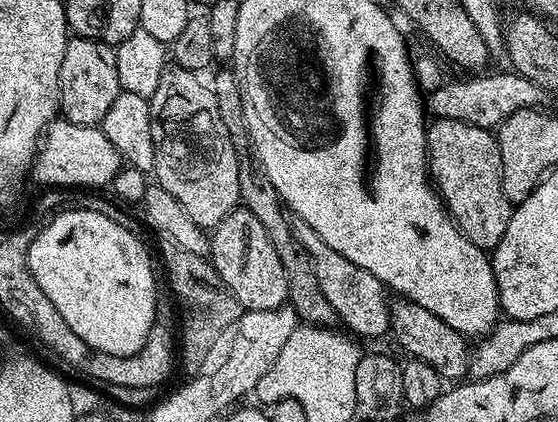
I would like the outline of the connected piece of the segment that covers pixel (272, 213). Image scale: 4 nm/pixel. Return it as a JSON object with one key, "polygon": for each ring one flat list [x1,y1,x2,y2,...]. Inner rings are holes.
{"polygon":[[231,67,221,68,224,69,213,80,210,80,210,87,218,102,218,115,222,118,222,126,226,126,230,134,230,142,234,142,234,150,238,154,240,204,247,208,250,214,254,214,258,222,262,222,266,234,270,234,270,242,274,242,274,250,278,250,278,258,282,258,282,270,286,270,288,283,287,303,297,312,303,323,312,324,316,328,332,328,337,323,338,317,334,306,330,306,329,300,326,299,326,294,322,294,322,286,318,282,316,265,312,262,312,256,300,245,293,221,285,209,278,190,270,186,270,178,266,178,266,174,256,163,256,153,252,151,252,139,248,137,246,110,242,106,240,83,236,80,236,73]]}

